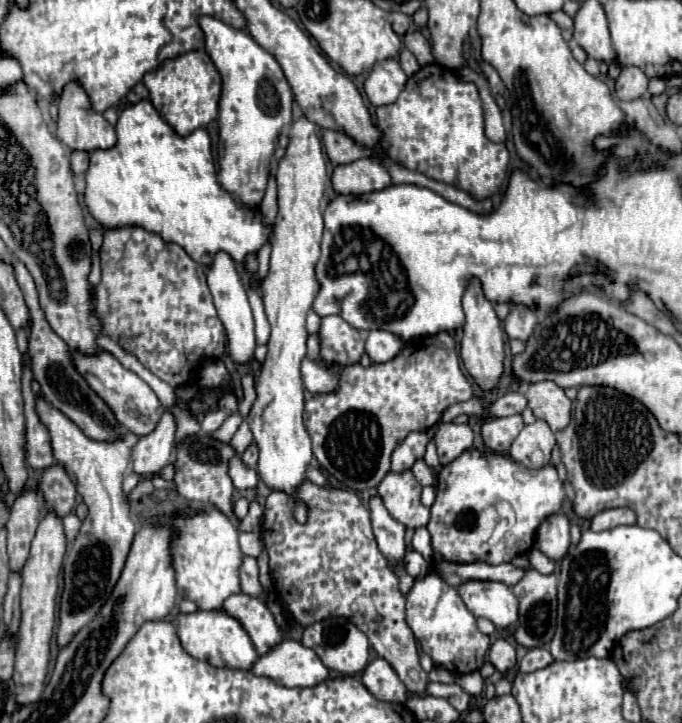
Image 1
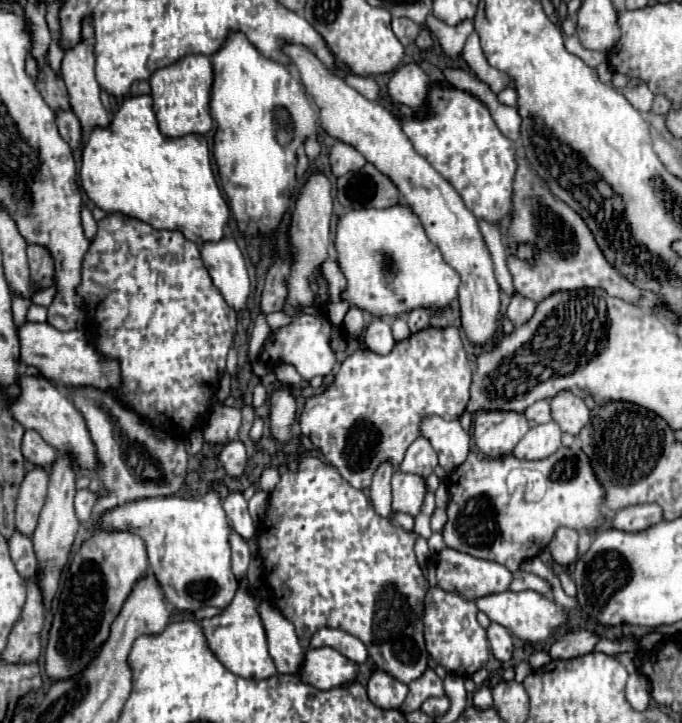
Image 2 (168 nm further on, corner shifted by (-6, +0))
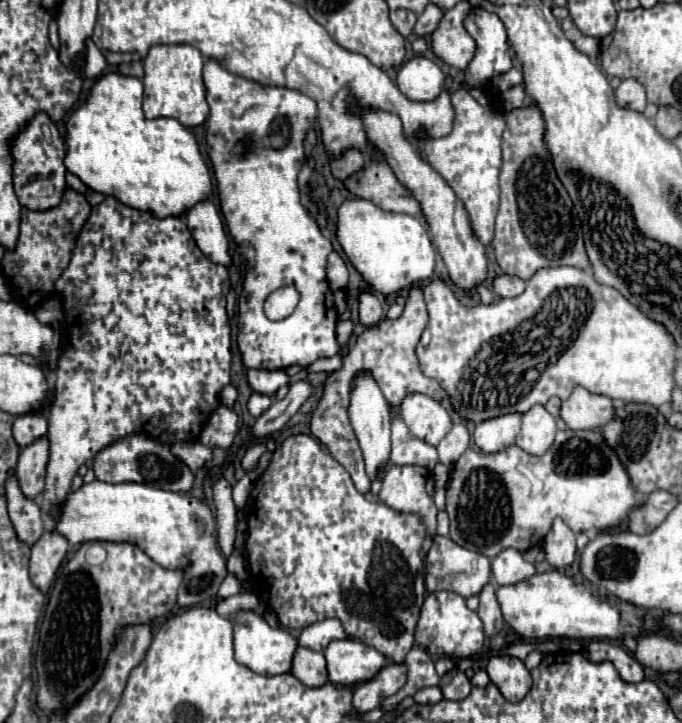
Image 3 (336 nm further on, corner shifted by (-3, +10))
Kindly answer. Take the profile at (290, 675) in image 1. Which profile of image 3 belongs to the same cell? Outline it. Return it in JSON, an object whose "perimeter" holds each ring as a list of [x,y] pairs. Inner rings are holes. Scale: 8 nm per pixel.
{"perimeter":[[[357,639],[331,641],[323,655],[327,659],[329,681],[335,685],[355,685],[359,681],[371,681],[391,661],[377,649],[371,649]]]}

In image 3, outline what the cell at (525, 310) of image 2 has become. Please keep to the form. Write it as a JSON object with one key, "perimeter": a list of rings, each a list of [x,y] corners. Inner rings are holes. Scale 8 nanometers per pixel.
{"perimeter":[[[497,275],[493,279],[493,291],[499,297],[515,297],[525,291],[525,281],[515,275]]]}

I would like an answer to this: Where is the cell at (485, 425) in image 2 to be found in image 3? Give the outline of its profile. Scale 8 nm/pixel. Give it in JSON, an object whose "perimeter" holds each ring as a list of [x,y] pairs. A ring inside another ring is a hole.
{"perimeter":[[[501,415],[489,421],[483,421],[475,427],[475,445],[483,453],[499,453],[515,443],[515,437],[521,429],[521,415]]]}

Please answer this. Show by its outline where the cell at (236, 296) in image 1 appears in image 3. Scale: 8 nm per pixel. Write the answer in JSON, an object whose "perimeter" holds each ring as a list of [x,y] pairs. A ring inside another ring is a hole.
{"perimeter":[[[209,199],[193,205],[185,213],[185,221],[187,221],[187,227],[191,229],[193,239],[197,241],[199,249],[213,263],[221,263],[221,265],[231,263],[227,235],[223,231],[223,221],[221,221],[215,205]]]}

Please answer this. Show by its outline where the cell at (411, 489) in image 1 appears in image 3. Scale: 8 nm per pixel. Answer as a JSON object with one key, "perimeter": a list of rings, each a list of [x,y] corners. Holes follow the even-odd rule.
{"perimeter":[[[391,465],[383,477],[383,487],[377,495],[381,503],[395,511],[415,513],[433,537],[437,529],[437,507],[433,503],[435,481],[429,469],[417,465]]]}

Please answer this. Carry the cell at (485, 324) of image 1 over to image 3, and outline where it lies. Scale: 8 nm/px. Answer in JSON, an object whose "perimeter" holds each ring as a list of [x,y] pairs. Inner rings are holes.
{"perimeter":[[[363,109],[359,113],[363,115],[369,141],[379,149],[379,155],[389,163],[397,179],[403,185],[407,185],[413,191],[413,197],[421,203],[425,221],[429,223],[429,229],[435,239],[435,245],[439,247],[439,253],[443,255],[451,281],[461,289],[471,289],[481,281],[485,281],[487,277],[485,247],[473,235],[463,203],[455,197],[453,189],[443,181],[443,177],[435,169],[431,169],[431,165],[419,155],[415,145],[405,137],[401,119],[397,115],[391,115],[385,111],[373,111],[373,109]]]}

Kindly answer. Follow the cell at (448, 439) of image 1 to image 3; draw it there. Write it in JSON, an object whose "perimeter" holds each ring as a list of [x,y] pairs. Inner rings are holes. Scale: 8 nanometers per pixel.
{"perimeter":[[[409,393],[401,401],[401,415],[409,431],[429,445],[437,445],[453,427],[439,401],[421,393]]]}

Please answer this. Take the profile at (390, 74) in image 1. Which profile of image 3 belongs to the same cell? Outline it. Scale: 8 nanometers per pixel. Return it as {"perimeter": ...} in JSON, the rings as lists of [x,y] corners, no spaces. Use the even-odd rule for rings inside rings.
{"perimeter":[[[413,57],[399,67],[397,85],[411,101],[433,101],[445,91],[445,79],[447,75],[437,63],[425,57]]]}

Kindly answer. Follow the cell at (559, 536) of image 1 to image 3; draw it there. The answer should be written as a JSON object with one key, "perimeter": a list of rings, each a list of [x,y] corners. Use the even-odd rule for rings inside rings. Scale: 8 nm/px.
{"perimeter":[[[557,519],[551,531],[545,535],[543,551],[545,551],[545,561],[555,569],[563,569],[573,563],[577,553],[575,533],[563,523],[563,519]]]}

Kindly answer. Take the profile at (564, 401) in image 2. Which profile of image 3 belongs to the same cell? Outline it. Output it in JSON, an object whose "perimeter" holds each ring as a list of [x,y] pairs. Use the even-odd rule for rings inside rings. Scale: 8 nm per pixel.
{"perimeter":[[[577,387],[567,401],[561,405],[561,419],[569,429],[603,429],[609,421],[615,419],[613,401],[605,395],[589,393],[583,387]]]}

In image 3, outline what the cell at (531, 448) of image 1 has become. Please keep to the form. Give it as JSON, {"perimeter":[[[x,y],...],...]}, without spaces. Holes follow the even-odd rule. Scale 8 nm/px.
{"perimeter":[[[535,405],[523,415],[523,427],[517,435],[517,445],[531,455],[543,455],[551,447],[555,433],[557,425],[551,413],[543,405]]]}

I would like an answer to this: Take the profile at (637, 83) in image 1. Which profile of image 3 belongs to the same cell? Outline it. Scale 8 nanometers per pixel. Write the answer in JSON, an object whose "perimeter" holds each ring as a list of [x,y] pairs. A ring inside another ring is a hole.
{"perimeter":[[[625,79],[617,91],[615,91],[615,101],[619,107],[625,107],[625,109],[633,109],[633,111],[643,111],[645,105],[647,105],[647,99],[645,99],[645,89],[639,81],[635,79]]]}

